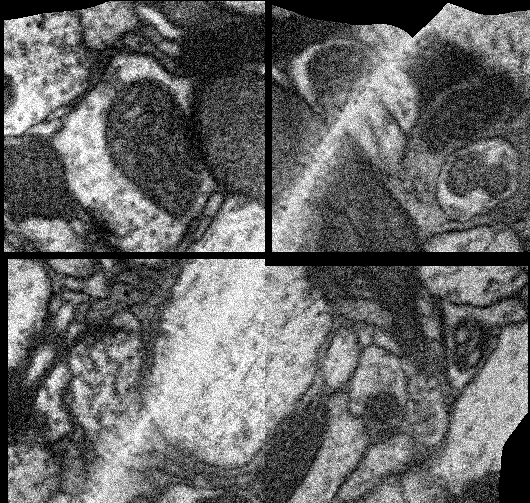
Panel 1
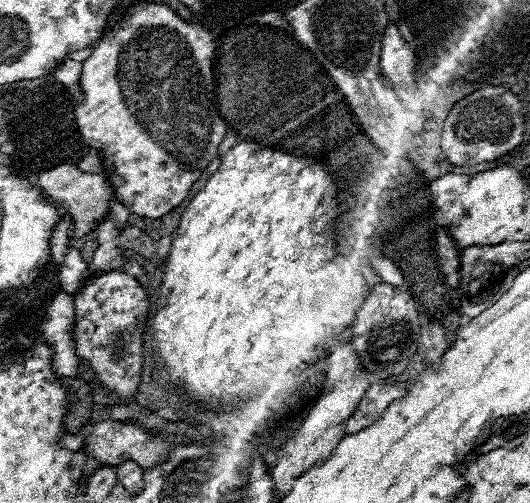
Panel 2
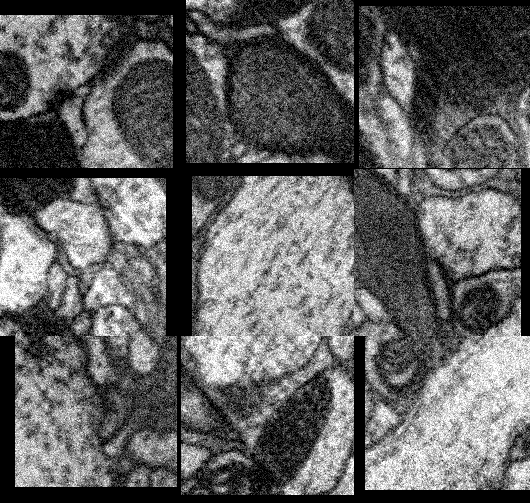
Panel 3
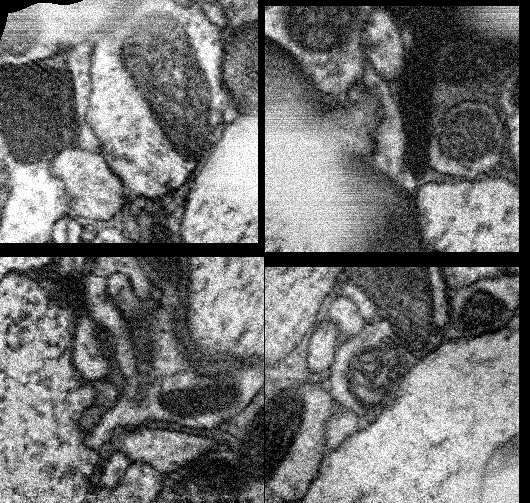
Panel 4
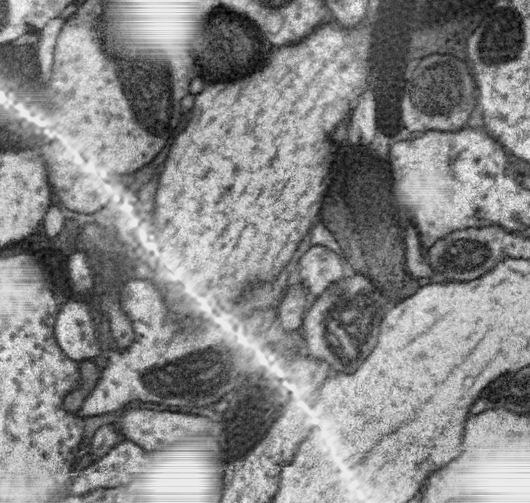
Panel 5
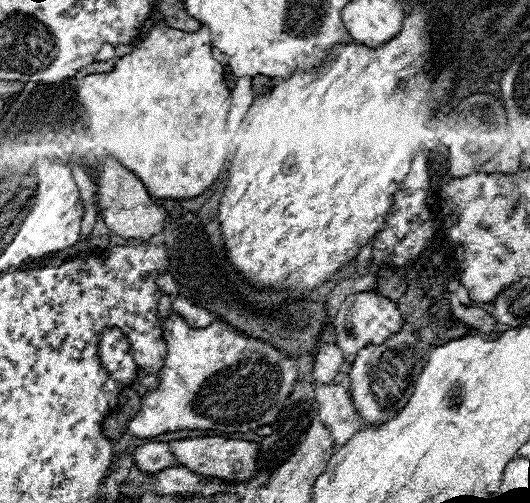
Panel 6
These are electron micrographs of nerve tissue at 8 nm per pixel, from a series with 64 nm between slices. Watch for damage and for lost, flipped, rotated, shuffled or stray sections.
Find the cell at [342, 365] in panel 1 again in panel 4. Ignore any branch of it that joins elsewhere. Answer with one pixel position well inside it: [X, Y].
[322, 349]

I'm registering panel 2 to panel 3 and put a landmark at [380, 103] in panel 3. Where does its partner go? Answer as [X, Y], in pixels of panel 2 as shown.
[375, 87]

